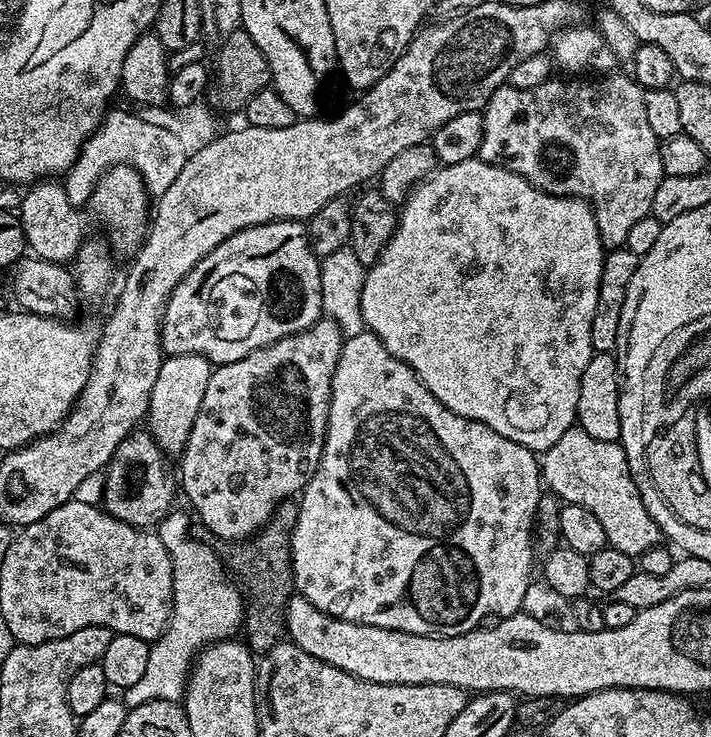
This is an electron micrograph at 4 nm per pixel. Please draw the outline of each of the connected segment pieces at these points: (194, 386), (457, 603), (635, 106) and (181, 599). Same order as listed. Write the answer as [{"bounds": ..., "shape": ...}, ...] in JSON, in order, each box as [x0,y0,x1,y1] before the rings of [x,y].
[{"bounds":[146,354,213,457],"shape":[[[198,354],[169,356],[162,362],[154,390],[150,390],[146,430],[166,457],[183,456],[194,418],[198,418],[198,410],[202,410],[202,398],[206,394],[206,386],[210,386],[213,367],[209,360]]]},{"bounds":[292,330,542,636],"shape":[[[367,330],[362,334],[354,334],[345,339],[344,352],[340,355],[340,361],[336,367],[336,377],[332,383],[332,409],[328,415],[328,437],[324,443],[324,453],[320,459],[320,465],[314,474],[314,478],[310,478],[310,482],[304,488],[298,500],[296,526],[292,531],[292,578],[295,591],[299,595],[305,596],[314,606],[318,606],[320,612],[330,614],[339,620],[365,624],[366,626],[382,626],[390,630],[402,630],[403,632],[422,634],[423,636],[457,636],[458,634],[473,632],[474,629],[481,627],[487,621],[484,620],[487,616],[492,616],[491,618],[513,616],[516,612],[521,611],[526,588],[534,580],[534,574],[532,574],[532,548],[534,549],[534,529],[537,527],[537,512],[542,497],[540,488],[542,489],[542,464],[537,453],[531,452],[526,446],[518,446],[518,442],[510,442],[510,438],[502,438],[502,434],[490,430],[490,426],[486,426],[482,422],[474,422],[470,418],[462,418],[458,414],[454,414],[454,410],[442,406],[442,402],[438,402],[438,398],[434,398],[434,394],[430,394],[430,390],[426,390],[426,386],[418,378],[418,374],[414,369],[406,362],[396,358],[375,334]]]},{"bounds":[479,74,665,250],"shape":[[[604,74],[599,78],[564,78],[568,80],[550,78],[542,86],[534,86],[530,90],[522,90],[511,86],[502,86],[498,90],[494,90],[494,94],[488,99],[488,105],[482,110],[484,114],[484,129],[482,130],[482,146],[480,147],[479,155],[479,159],[485,160],[487,164],[498,164],[501,168],[526,178],[526,182],[530,182],[530,186],[534,186],[546,194],[551,196],[571,196],[574,200],[588,201],[596,219],[600,240],[605,249],[608,250],[624,247],[626,237],[630,234],[630,229],[633,228],[634,222],[639,222],[642,218],[652,215],[654,194],[658,191],[658,186],[665,178],[662,154],[660,153],[662,142],[654,134],[654,129],[650,127],[650,121],[646,118],[645,89],[641,88],[631,75],[612,75],[616,74]]]},{"bounds":[122,510,246,706],"shape":[[[172,510],[158,525],[158,535],[172,563],[172,616],[163,635],[150,647],[146,674],[134,686],[123,689],[122,699],[129,706],[151,700],[179,701],[198,653],[217,640],[235,637],[244,623],[246,604],[241,589],[230,579],[225,561],[216,557],[210,545],[188,540],[193,517],[185,512]]]}]

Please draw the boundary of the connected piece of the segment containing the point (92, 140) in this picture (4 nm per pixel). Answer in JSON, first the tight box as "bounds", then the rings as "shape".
{"bounds":[62,109,189,206],"shape":[[[111,109],[96,131],[80,148],[79,156],[72,163],[62,180],[62,187],[70,206],[84,205],[91,199],[97,182],[109,168],[130,165],[138,170],[151,195],[159,196],[178,178],[189,153],[170,130],[146,121],[140,114]]]}

